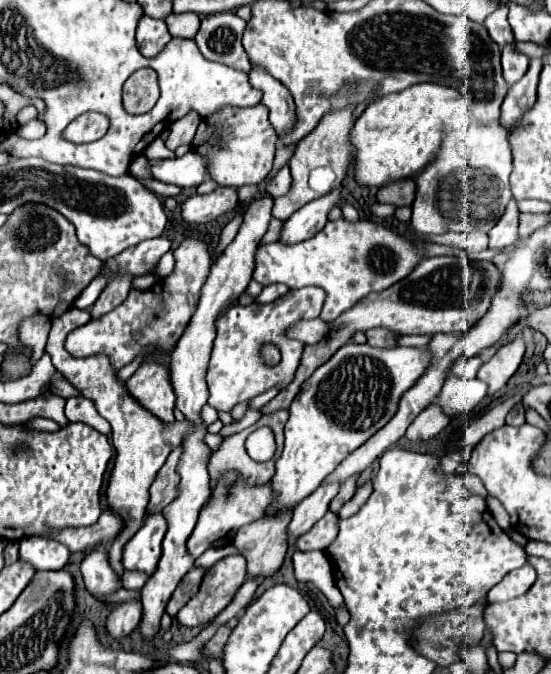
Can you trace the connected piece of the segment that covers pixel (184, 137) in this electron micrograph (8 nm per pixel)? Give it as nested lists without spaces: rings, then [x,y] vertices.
[[[191,111],[185,117],[171,123],[171,127],[169,127],[171,133],[169,133],[167,141],[165,141],[166,147],[169,147],[171,151],[175,151],[179,145],[191,145],[199,123],[201,123],[201,117],[195,111]]]

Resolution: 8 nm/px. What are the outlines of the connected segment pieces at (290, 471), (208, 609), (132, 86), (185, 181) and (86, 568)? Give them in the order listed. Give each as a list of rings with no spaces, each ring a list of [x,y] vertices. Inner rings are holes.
[[[347,343],[327,363],[315,369],[289,407],[285,449],[277,459],[275,475],[271,479],[275,497],[265,509],[265,515],[271,517],[295,509],[297,503],[311,495],[349,453],[387,425],[397,413],[401,395],[417,383],[429,365],[429,349],[373,349],[367,343]]]
[[[229,555],[219,559],[213,567],[209,567],[203,575],[201,587],[199,591],[187,601],[187,605],[177,613],[177,621],[185,627],[197,627],[197,625],[209,625],[235,597],[237,589],[243,585],[243,581],[247,579],[247,571],[245,571],[245,559],[241,555]]]
[[[153,69],[135,71],[123,85],[123,107],[131,115],[141,115],[153,109],[159,99],[157,73]]]
[[[195,151],[185,153],[181,159],[149,161],[149,171],[153,179],[179,187],[197,187],[207,179],[205,161]]]
[[[93,547],[93,551],[85,553],[81,561],[81,575],[91,595],[107,597],[119,589],[119,577],[109,567],[107,551],[103,547]]]

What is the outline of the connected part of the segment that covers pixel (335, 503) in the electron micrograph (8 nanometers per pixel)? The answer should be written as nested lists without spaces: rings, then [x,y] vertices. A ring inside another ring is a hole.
[[[349,477],[347,481],[343,481],[341,483],[341,491],[331,499],[331,503],[329,503],[329,511],[333,511],[333,513],[337,513],[339,509],[341,509],[341,505],[343,503],[347,503],[351,497],[353,497],[353,493],[355,493],[355,481],[357,481],[357,477]]]

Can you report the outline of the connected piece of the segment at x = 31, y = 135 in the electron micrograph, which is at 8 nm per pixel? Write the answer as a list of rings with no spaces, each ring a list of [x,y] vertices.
[[[35,119],[35,121],[27,123],[27,125],[21,127],[21,129],[15,129],[15,133],[21,135],[21,137],[25,137],[25,139],[40,139],[46,132],[46,125],[41,119]]]

